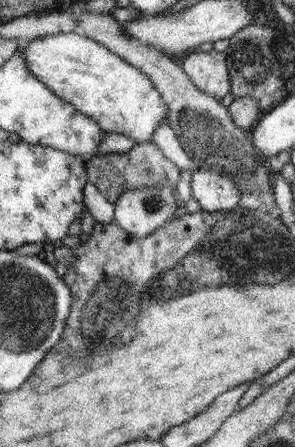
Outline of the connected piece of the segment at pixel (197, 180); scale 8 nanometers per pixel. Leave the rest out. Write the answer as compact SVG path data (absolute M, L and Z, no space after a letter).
M194 170L191 188L192 198L208 212L234 210L241 200L238 185L228 176L212 171Z

